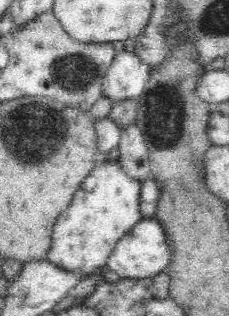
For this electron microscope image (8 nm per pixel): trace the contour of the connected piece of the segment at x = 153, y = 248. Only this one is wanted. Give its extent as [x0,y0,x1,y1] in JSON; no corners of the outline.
[107,217,169,279]

